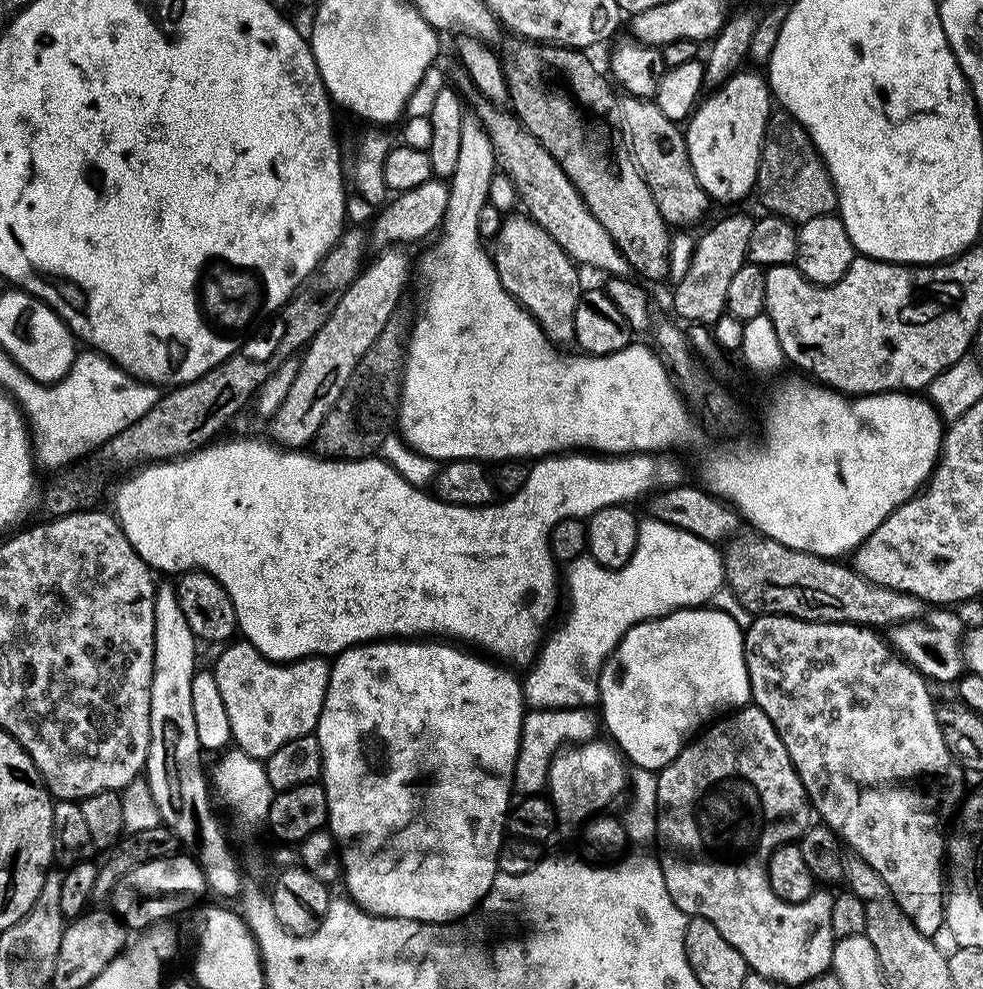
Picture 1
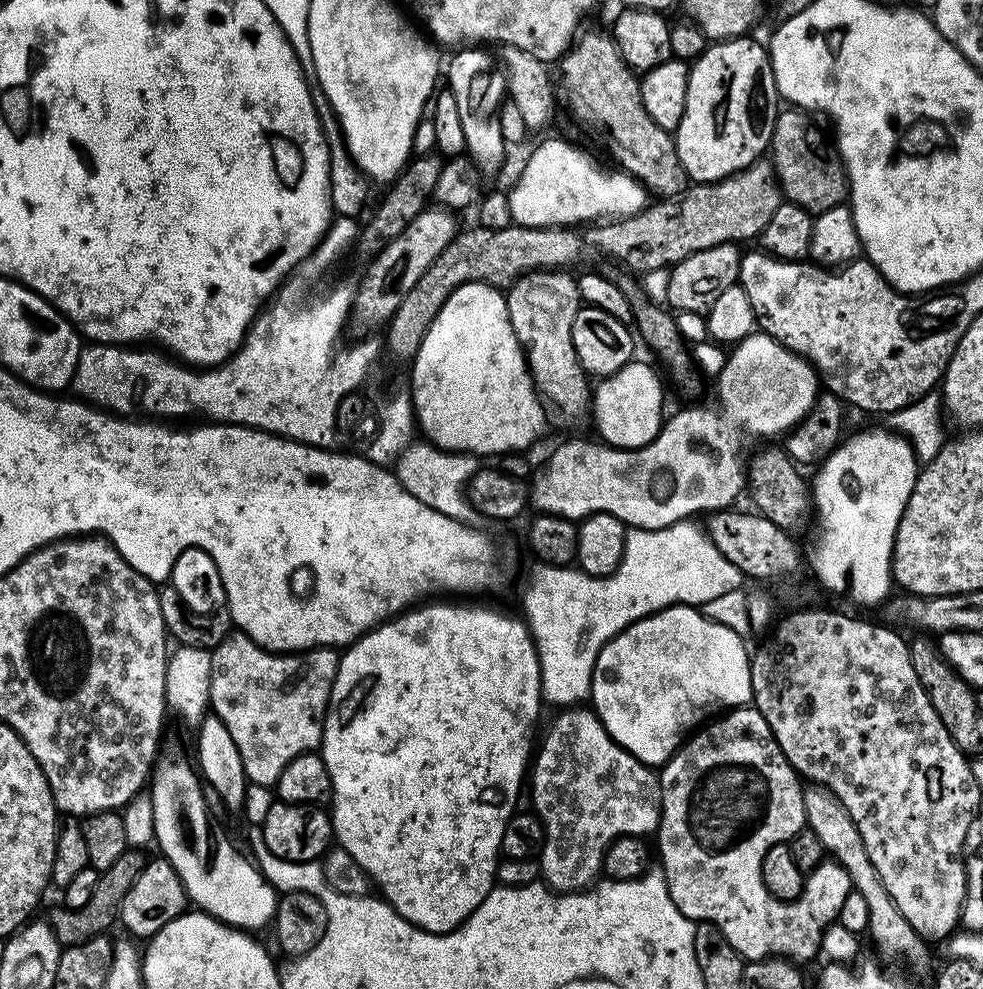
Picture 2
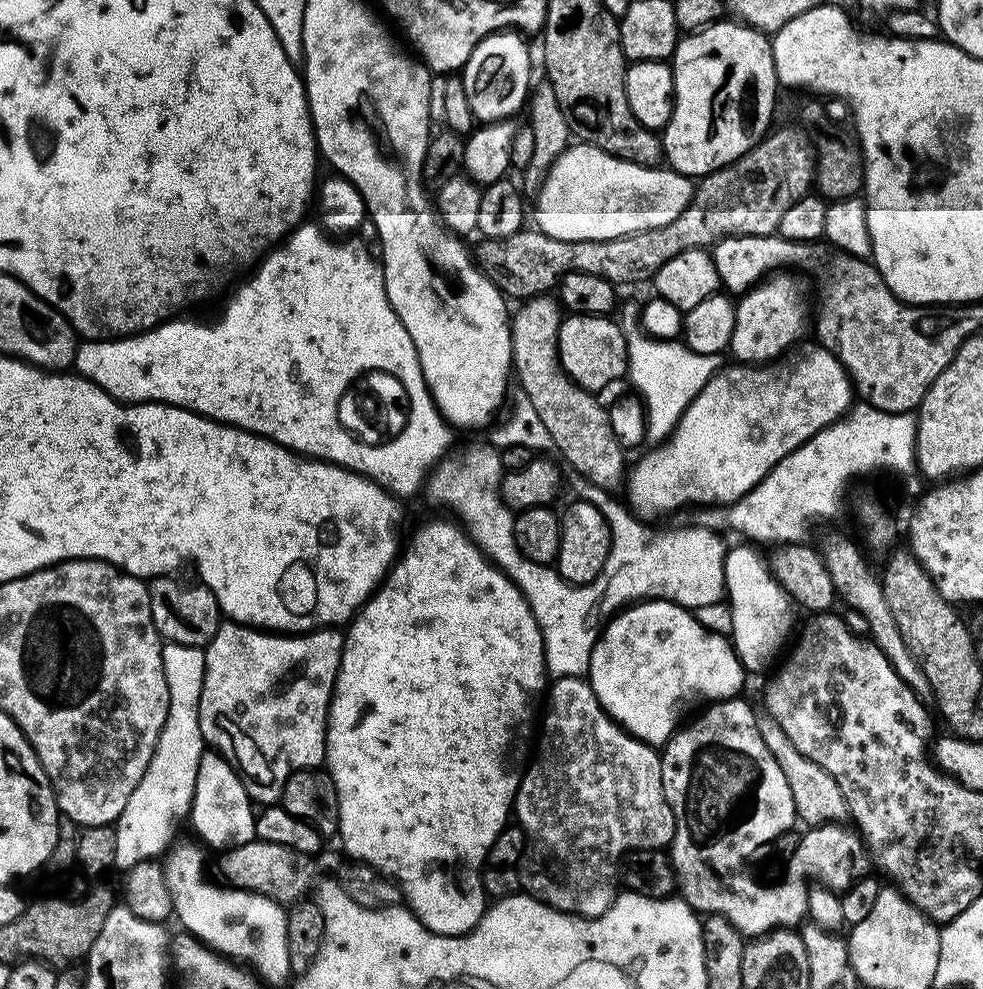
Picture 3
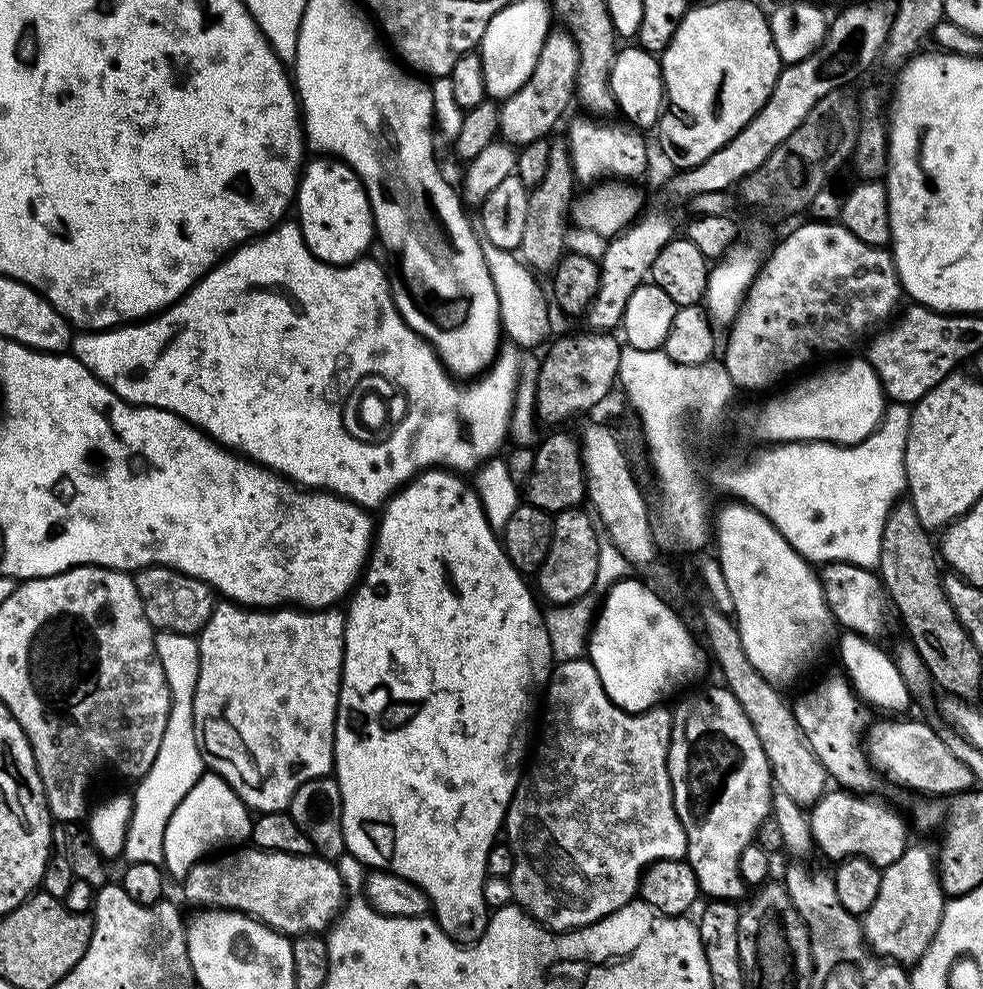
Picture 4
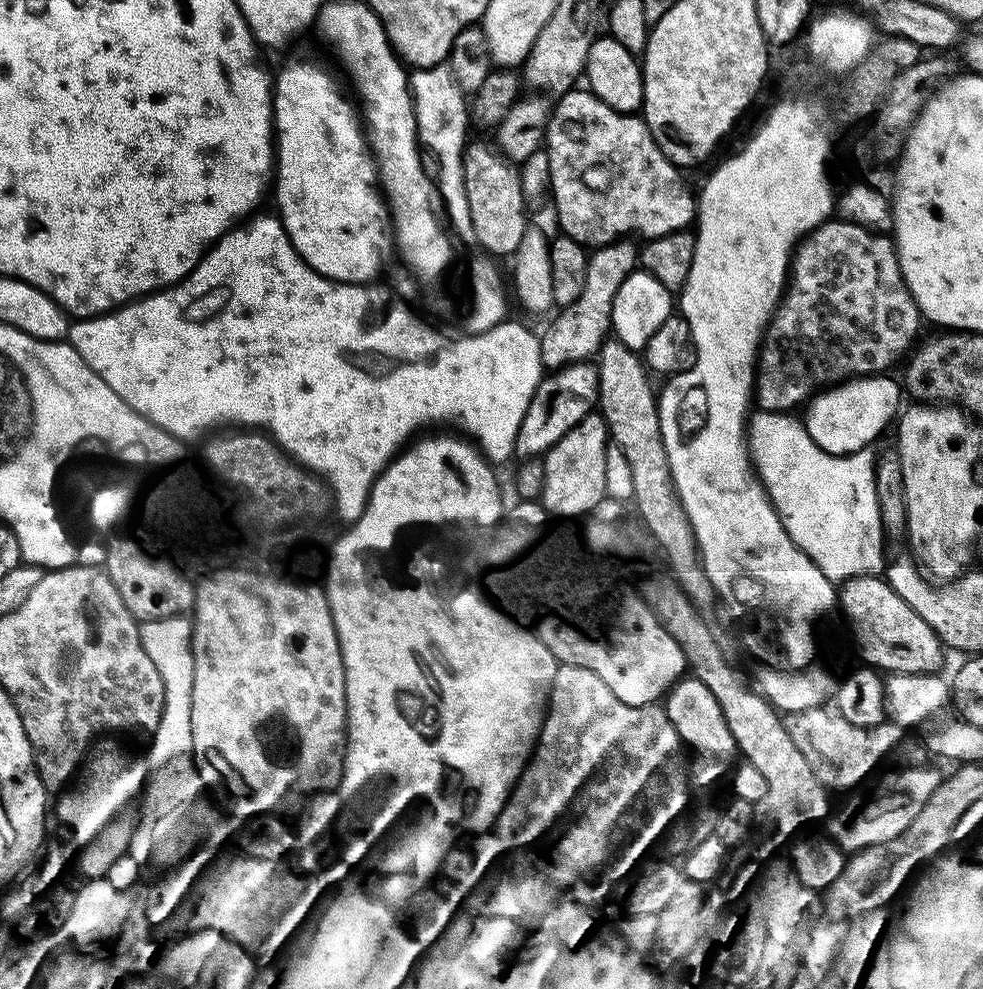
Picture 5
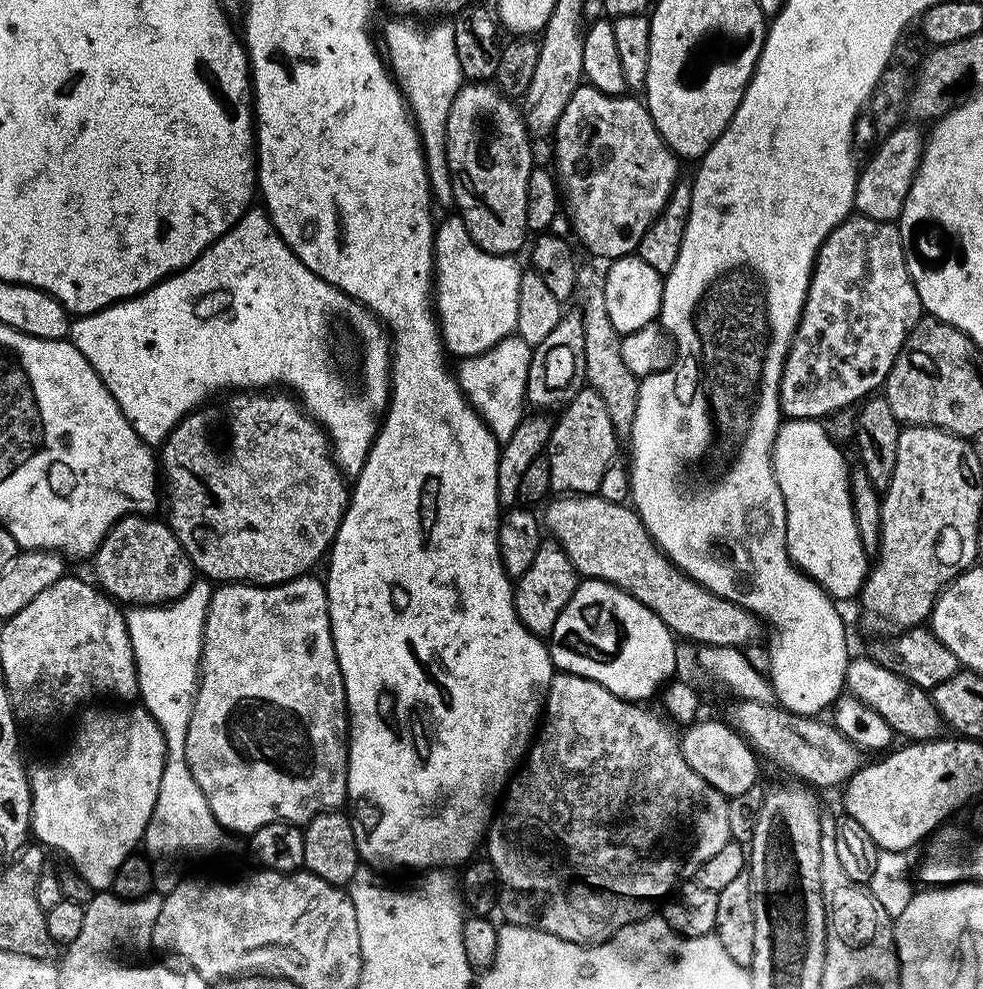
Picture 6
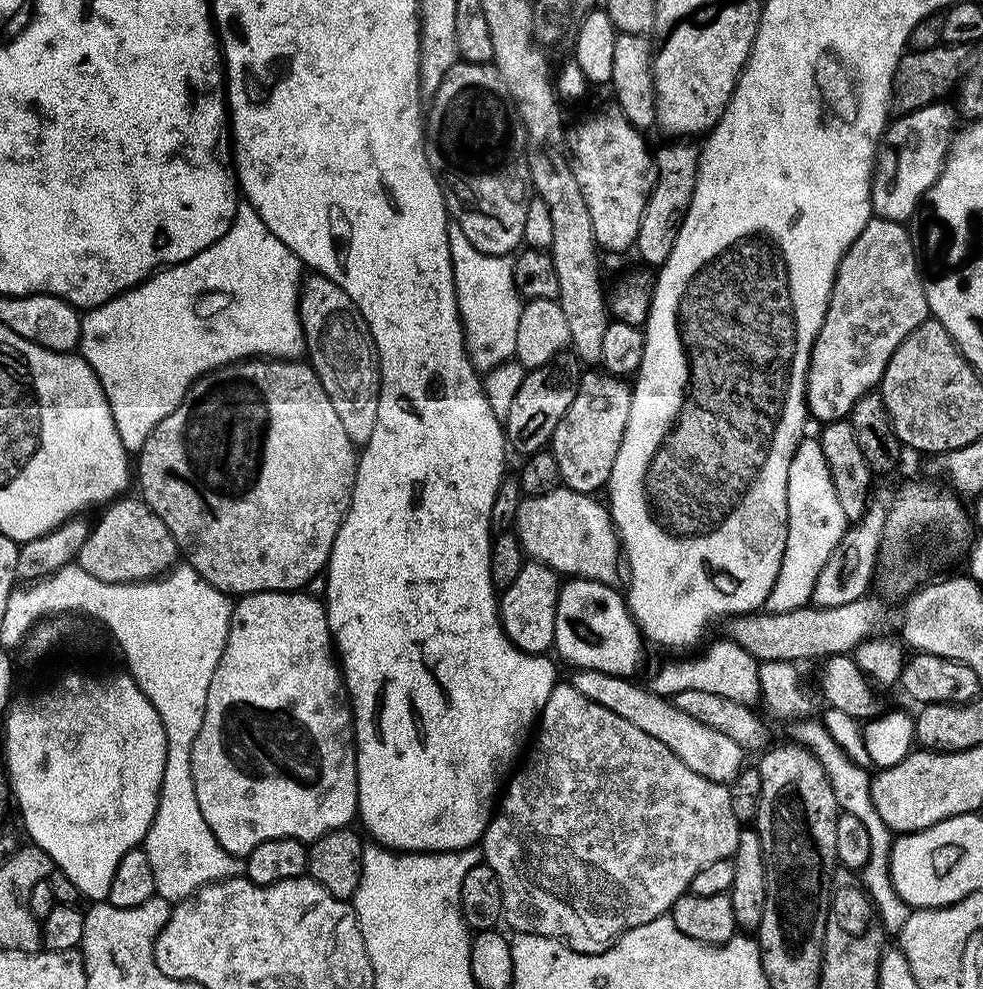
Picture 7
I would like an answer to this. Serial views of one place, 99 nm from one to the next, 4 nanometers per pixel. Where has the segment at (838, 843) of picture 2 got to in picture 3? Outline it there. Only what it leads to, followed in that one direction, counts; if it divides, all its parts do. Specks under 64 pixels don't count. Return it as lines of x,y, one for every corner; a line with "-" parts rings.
761,715
759,722
762,740
766,742
770,754
774,754
774,762
778,762
782,774
786,774
790,794
794,797
797,821
805,820
808,826
823,826
829,822
847,821
849,819
848,803
846,798
842,798
842,790
838,790
838,782
834,782
834,778
830,778
830,774
826,774
826,770
822,770
822,766
818,766
818,762
810,762
810,758
806,758
806,754
800,753
795,748
794,742
790,742
790,738
786,738
782,726
778,726
778,722
774,722
772,716

